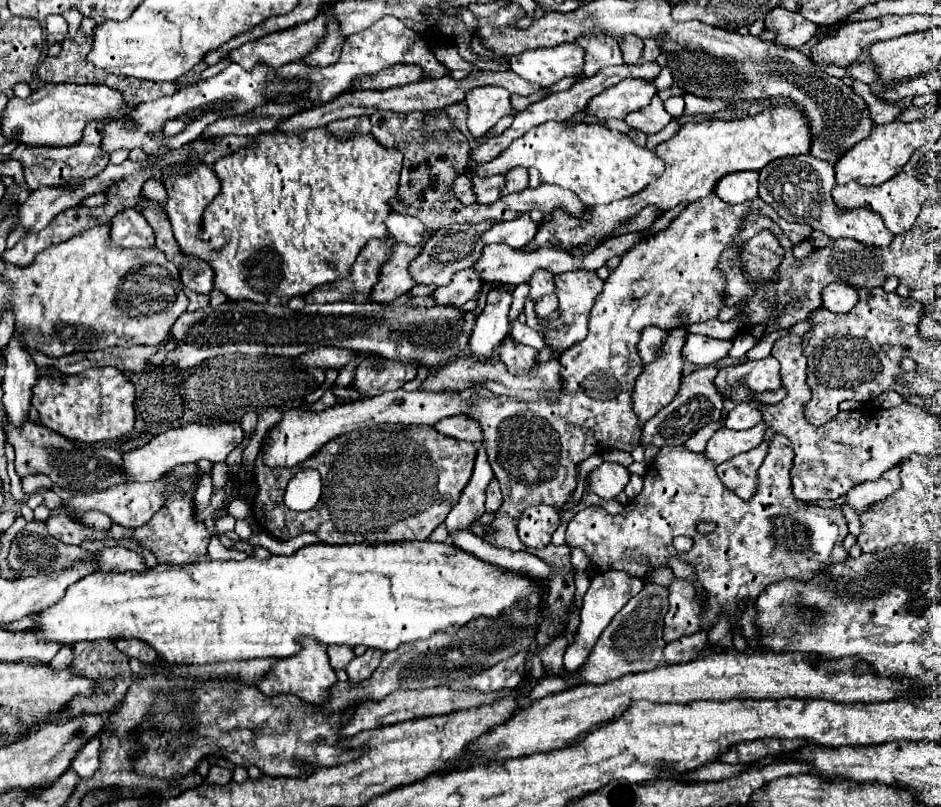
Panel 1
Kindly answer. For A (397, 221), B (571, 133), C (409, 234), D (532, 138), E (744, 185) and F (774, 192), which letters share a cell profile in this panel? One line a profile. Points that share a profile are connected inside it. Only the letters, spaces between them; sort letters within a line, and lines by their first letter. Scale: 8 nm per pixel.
A C
B D
E
F

